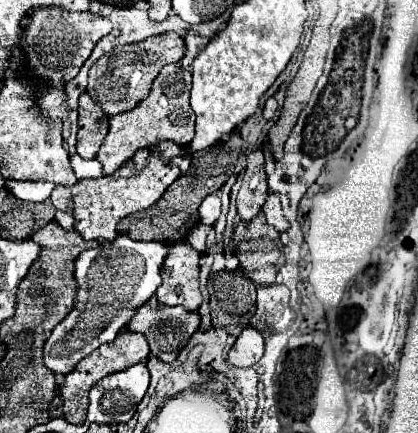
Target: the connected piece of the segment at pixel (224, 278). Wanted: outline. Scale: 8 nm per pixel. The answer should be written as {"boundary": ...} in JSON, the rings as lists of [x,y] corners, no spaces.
{"boundary":[[[240,268],[216,272],[208,278],[212,326],[238,336],[256,312],[256,286]]]}

